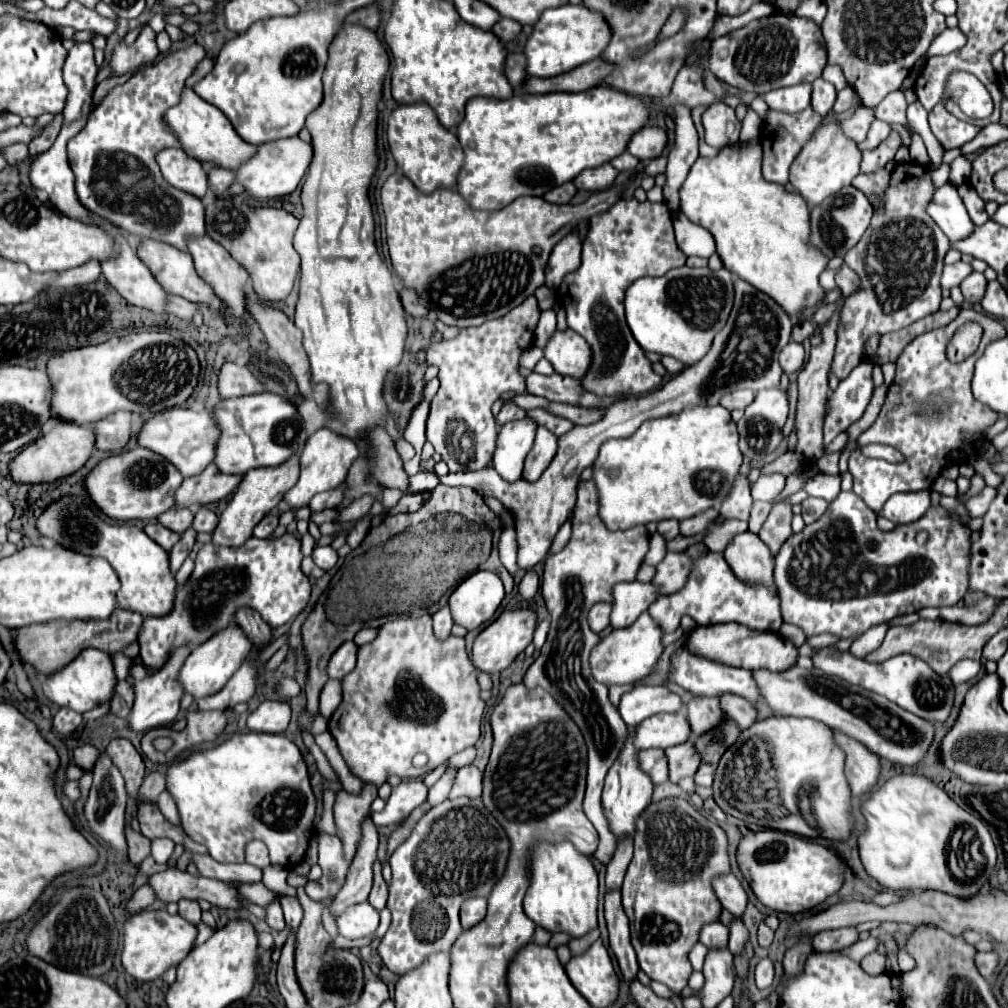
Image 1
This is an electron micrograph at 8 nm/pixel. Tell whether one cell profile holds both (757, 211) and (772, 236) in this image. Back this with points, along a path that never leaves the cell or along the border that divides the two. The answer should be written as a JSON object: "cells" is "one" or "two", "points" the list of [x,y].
{"cells":"one","points":[[758,225]]}

